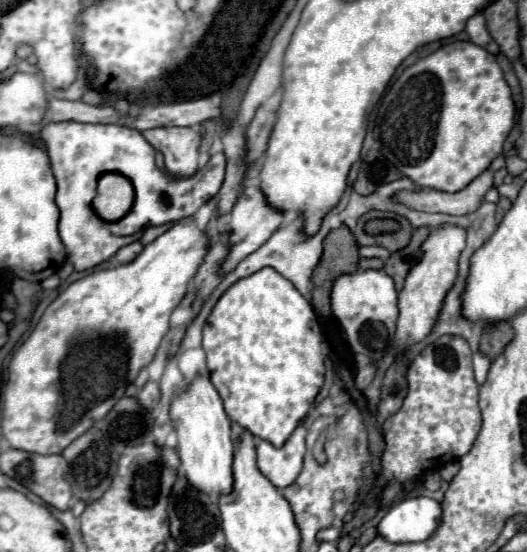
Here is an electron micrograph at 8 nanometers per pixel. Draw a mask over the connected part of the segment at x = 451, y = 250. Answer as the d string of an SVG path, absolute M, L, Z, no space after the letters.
M442 224L436 230L430 230L428 238L424 240L424 244L420 246L422 250L422 258L418 260L418 264L414 264L406 276L406 284L402 288L402 292L398 294L398 330L396 330L396 352L402 354L406 346L424 340L442 306L442 300L448 292L448 288L454 284L456 280L456 270L458 270L458 256L466 246L466 230L454 224Z

